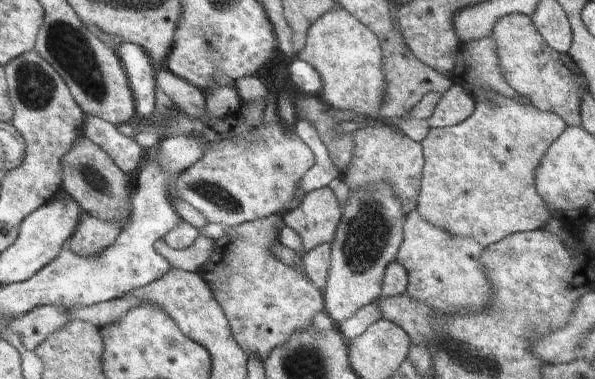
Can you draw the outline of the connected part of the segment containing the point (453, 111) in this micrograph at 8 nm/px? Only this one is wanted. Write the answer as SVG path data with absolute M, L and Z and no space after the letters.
M453 84L445 95L441 95L436 105L433 117L428 121L430 128L451 127L473 115L475 109L474 98L459 84Z

